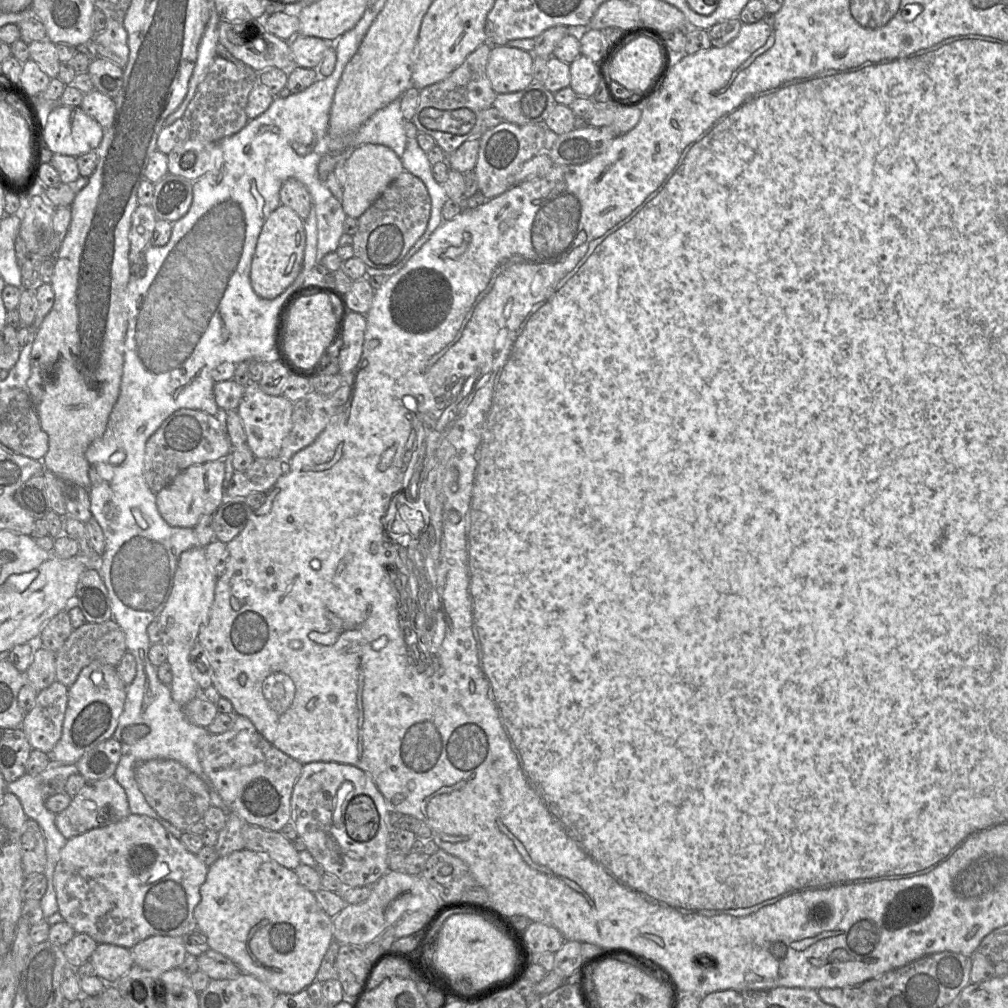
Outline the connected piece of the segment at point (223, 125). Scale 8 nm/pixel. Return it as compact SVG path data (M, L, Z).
M217 56L182 117L189 130L189 138L216 143L239 132L249 121L246 114L248 97L258 83L258 72L250 66Z

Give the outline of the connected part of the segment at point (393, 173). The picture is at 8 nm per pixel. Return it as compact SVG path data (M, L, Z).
M363 144L344 158L347 180L342 189L341 205L346 216L358 219L401 173L405 171L401 158L380 144Z

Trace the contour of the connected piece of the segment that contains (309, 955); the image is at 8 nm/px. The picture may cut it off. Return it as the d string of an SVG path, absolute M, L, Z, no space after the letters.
M243 848L226 856L219 857L208 867L206 880L200 887L200 895L200 902L194 910L197 929L206 936L209 949L215 950L228 957L240 968L242 974L254 976L269 988L274 990L277 994L295 994L315 981L321 962L329 946L334 941L332 922L333 918L326 914L326 912L322 909L316 900L314 893L300 884L294 870L288 869L278 864L266 854Z

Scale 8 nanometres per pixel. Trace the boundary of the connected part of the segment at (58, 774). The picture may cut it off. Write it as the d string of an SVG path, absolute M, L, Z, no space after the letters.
M51 764L46 770L39 774L31 775L26 773L17 780L6 785L6 792L13 793L17 796L27 818L35 820L42 828L45 836L47 863L43 874L47 879L47 890L44 896L40 899L44 918L47 918L58 911L56 891L53 884L53 874L60 857L60 851L67 842L67 839L60 833L55 824L56 814L45 807L45 801L54 794L65 792L67 779L76 773L79 772L75 764Z

